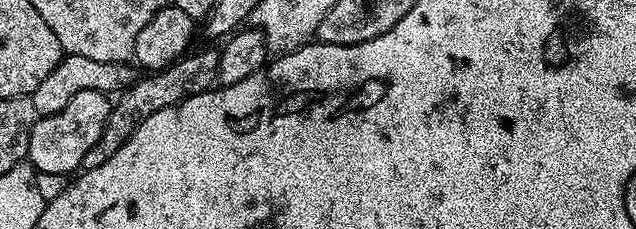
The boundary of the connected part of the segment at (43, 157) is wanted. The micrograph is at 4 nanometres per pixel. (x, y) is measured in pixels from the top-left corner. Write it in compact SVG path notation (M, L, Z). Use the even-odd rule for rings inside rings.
M80 91L72 95L67 105L56 111L56 115L39 117L30 136L29 164L37 172L73 174L81 166L84 154L92 148L92 143L100 139L100 131L104 131L108 123L111 104L111 98L105 93Z

